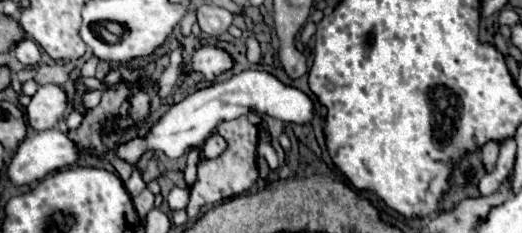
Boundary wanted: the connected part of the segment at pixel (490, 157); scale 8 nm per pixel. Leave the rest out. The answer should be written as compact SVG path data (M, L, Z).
M489 140L489 142L485 142L483 144L483 148L481 148L481 154L483 154L483 164L485 164L485 168L491 172L493 168L495 168L495 162L497 162L497 158L499 158L499 142L495 142L495 140Z

